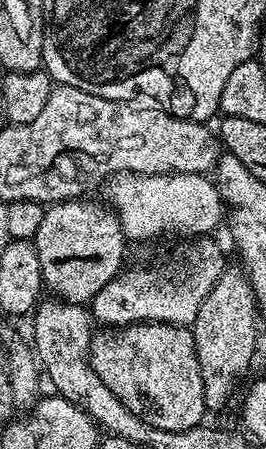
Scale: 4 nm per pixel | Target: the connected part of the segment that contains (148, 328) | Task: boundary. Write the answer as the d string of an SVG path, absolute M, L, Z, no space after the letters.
M142 322L114 327L112 330L97 330L89 343L89 358L95 374L102 379L115 398L133 415L159 430L191 430L200 425L207 409L203 398L203 374L199 374L199 362L195 354L192 331L179 324Z

